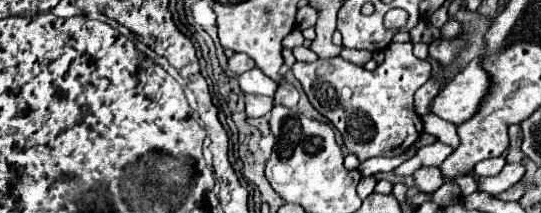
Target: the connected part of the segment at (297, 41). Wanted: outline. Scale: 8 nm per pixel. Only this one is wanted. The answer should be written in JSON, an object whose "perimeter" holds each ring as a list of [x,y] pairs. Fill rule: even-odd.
{"perimeter":[[[294,29],[283,39],[282,45],[286,48],[293,49],[295,47],[303,45],[304,40],[305,39],[301,31],[298,29]]]}

